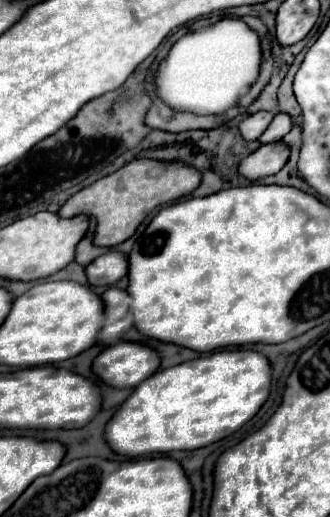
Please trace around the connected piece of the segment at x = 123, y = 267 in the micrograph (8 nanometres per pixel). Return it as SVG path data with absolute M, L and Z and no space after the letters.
M107 251L89 263L85 271L91 285L115 285L129 271L129 257L121 251Z

